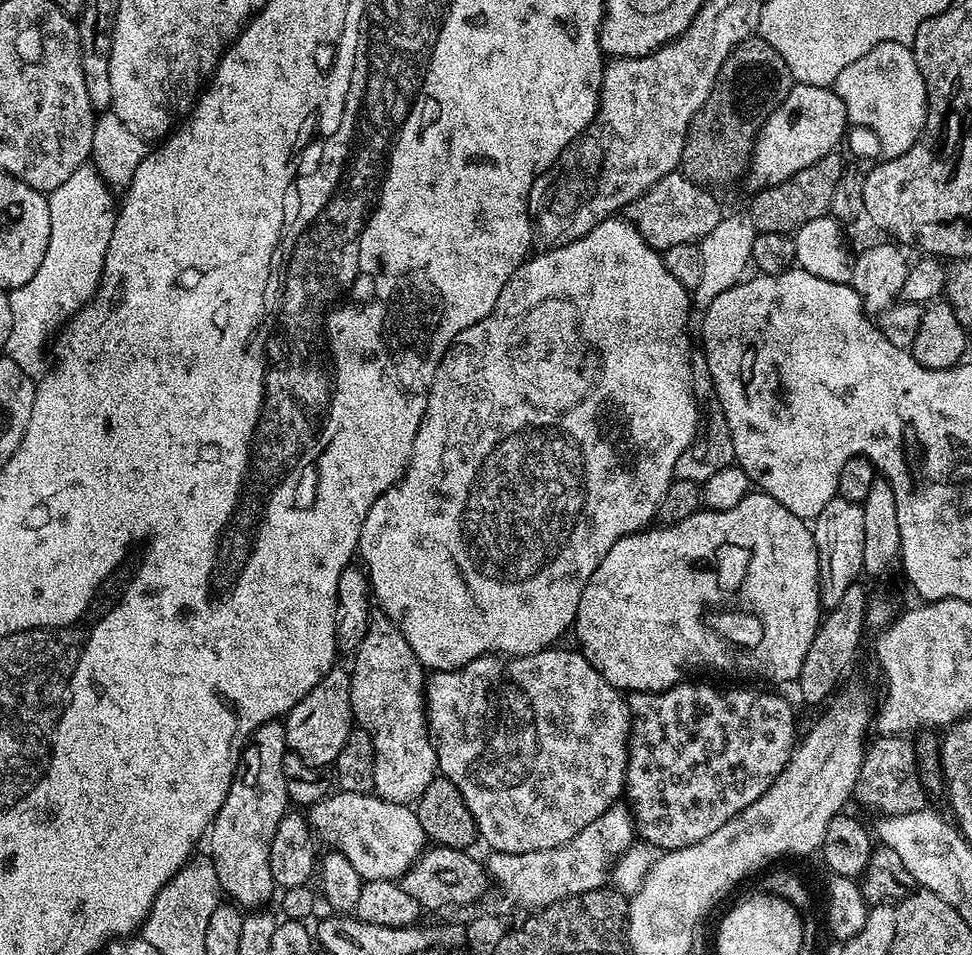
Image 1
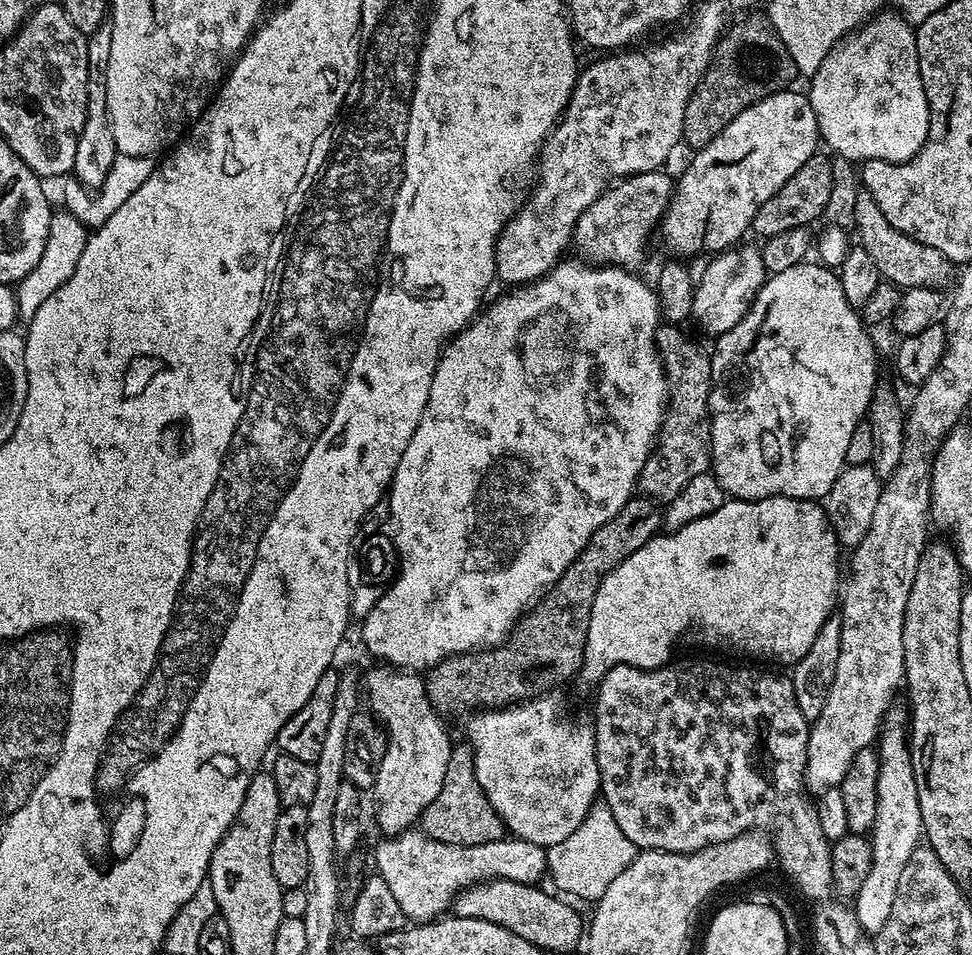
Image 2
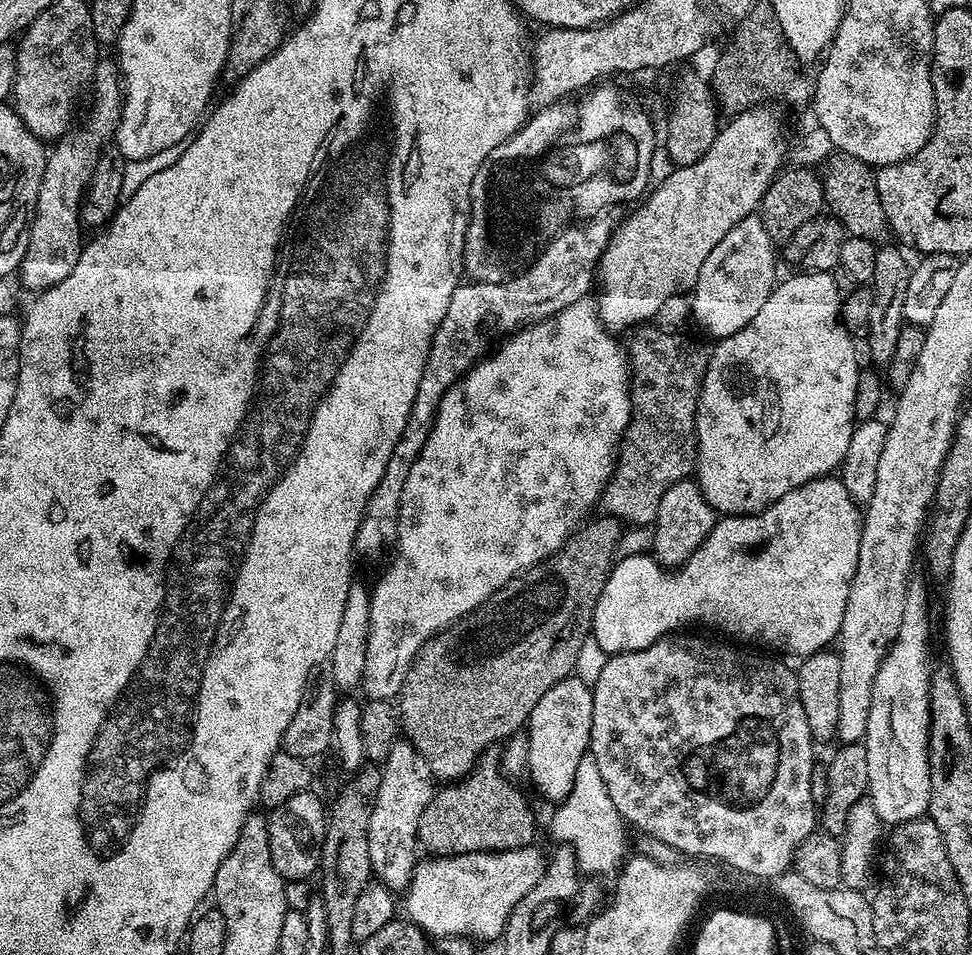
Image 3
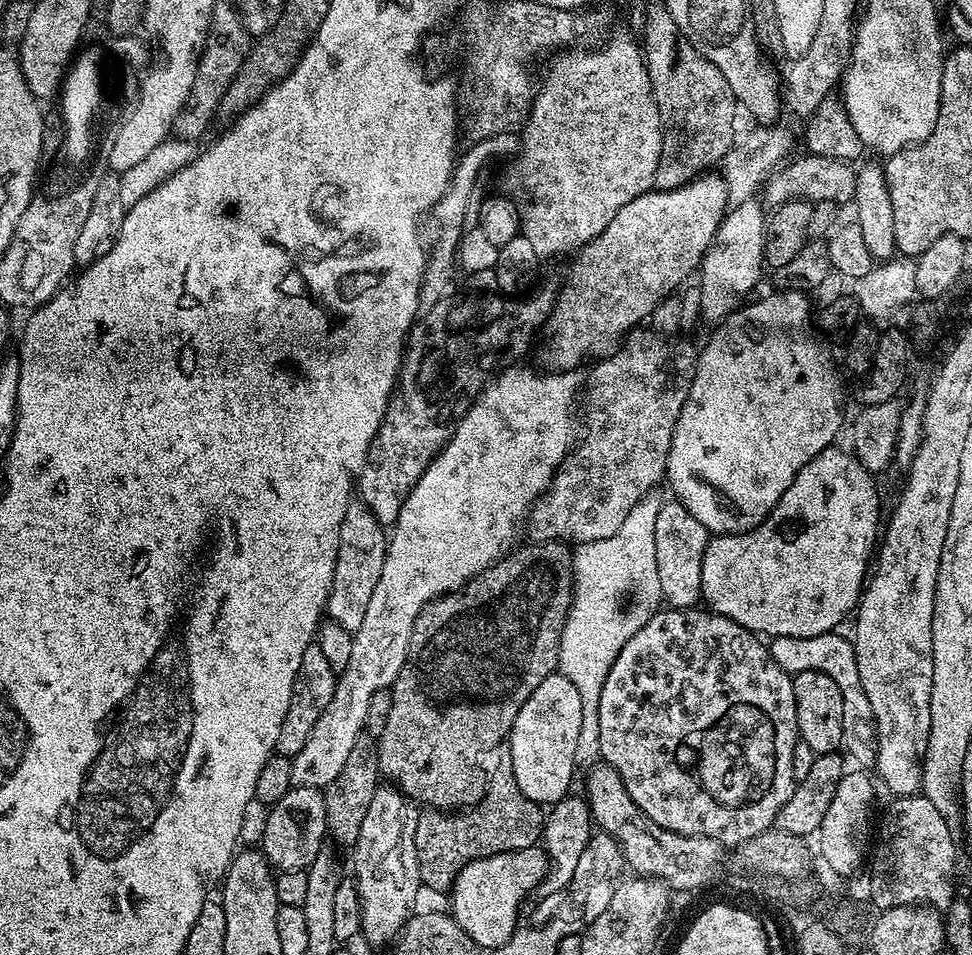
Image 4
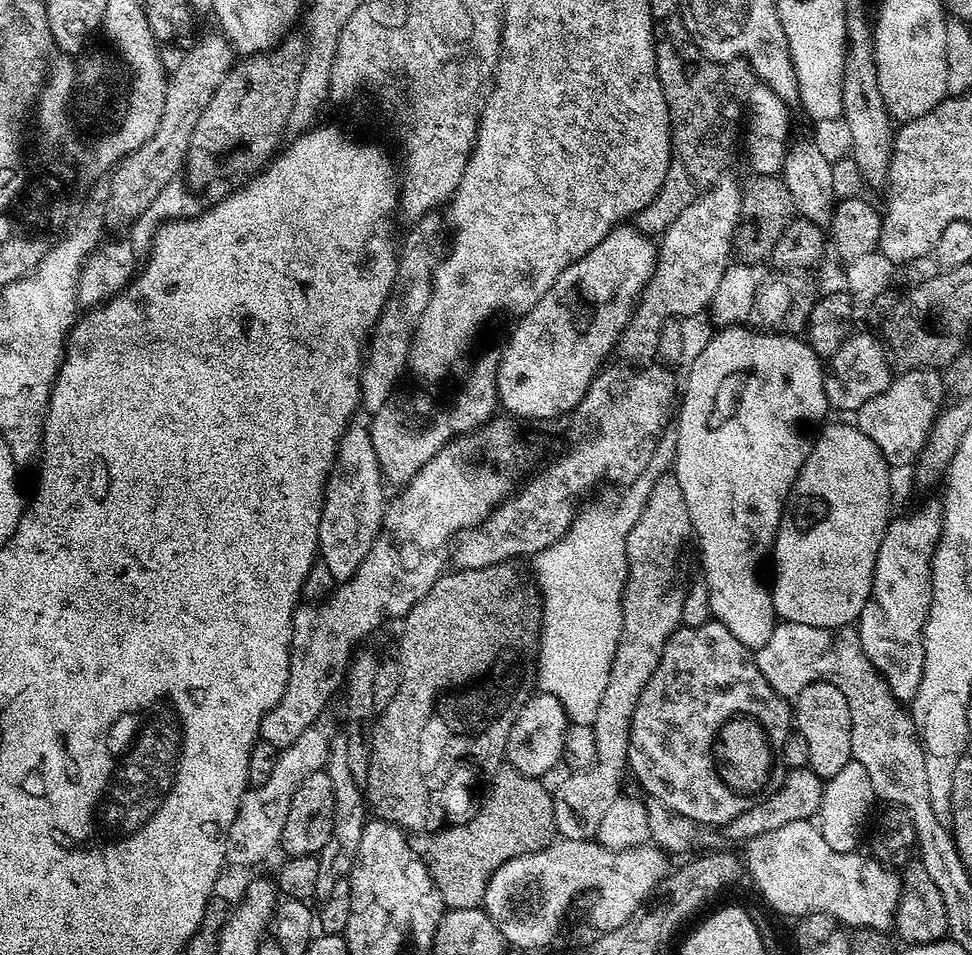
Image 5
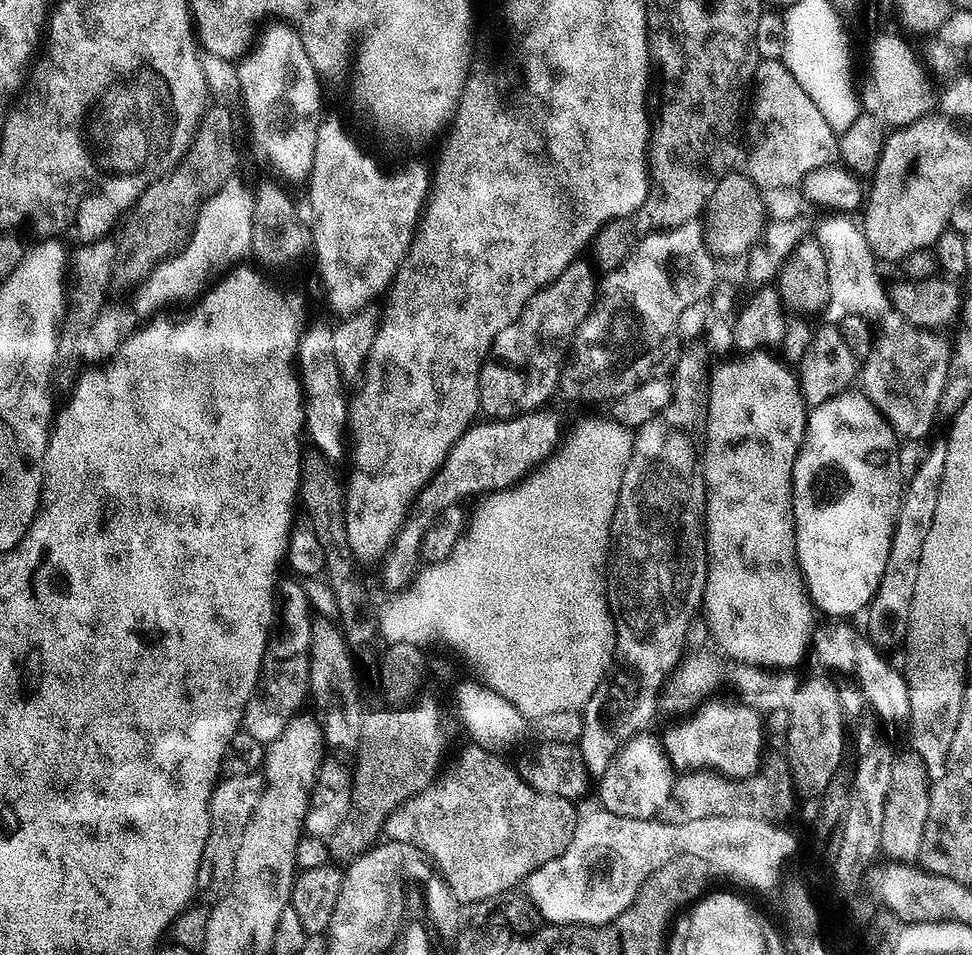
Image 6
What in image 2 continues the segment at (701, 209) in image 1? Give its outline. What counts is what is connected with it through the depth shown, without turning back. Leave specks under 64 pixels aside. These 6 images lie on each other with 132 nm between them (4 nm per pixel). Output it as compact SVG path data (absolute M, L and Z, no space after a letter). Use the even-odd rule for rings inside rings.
M664 170L639 172L617 179L605 188L599 198L578 218L572 232L571 243L580 247L579 255L604 266L632 266L643 254L644 247L648 244L648 235L657 231L664 218L664 211L672 200L674 180L666 173Z

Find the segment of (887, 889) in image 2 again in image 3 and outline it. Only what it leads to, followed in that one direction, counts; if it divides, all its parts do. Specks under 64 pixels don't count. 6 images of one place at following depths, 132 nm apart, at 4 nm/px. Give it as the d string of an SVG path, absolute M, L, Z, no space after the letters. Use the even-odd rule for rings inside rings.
M913 579L904 600L902 626L892 637L878 674L874 678L868 725L862 743L866 748L869 782L867 799L871 801L877 818L888 826L919 820L927 813L930 802L930 762L928 761L928 731L932 725L930 686L932 685L932 620L928 617L928 588L922 581Z

